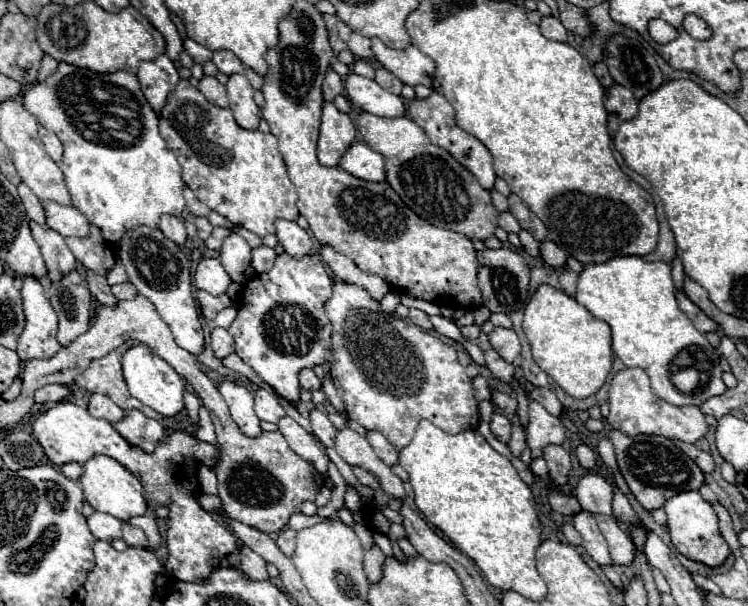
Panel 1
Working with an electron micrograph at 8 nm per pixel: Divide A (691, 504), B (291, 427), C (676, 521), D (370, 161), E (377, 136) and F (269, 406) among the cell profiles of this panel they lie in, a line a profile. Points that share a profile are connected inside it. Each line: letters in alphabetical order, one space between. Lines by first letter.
A C
B
D
E
F

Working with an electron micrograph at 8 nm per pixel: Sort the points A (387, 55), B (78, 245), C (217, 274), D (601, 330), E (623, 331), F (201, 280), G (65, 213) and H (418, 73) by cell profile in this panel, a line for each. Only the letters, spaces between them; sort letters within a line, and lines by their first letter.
A H
B
C F
D
E
G

